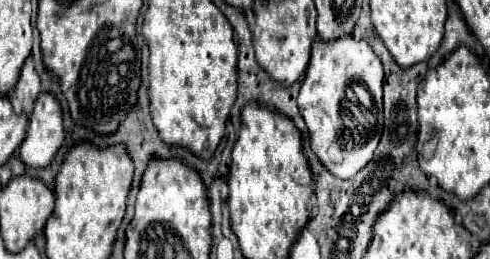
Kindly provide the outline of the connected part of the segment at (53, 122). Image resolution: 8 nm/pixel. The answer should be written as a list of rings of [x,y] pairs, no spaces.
[[[42,92],[28,116],[28,132],[20,146],[20,160],[32,168],[44,168],[64,142],[62,108],[54,94]]]

